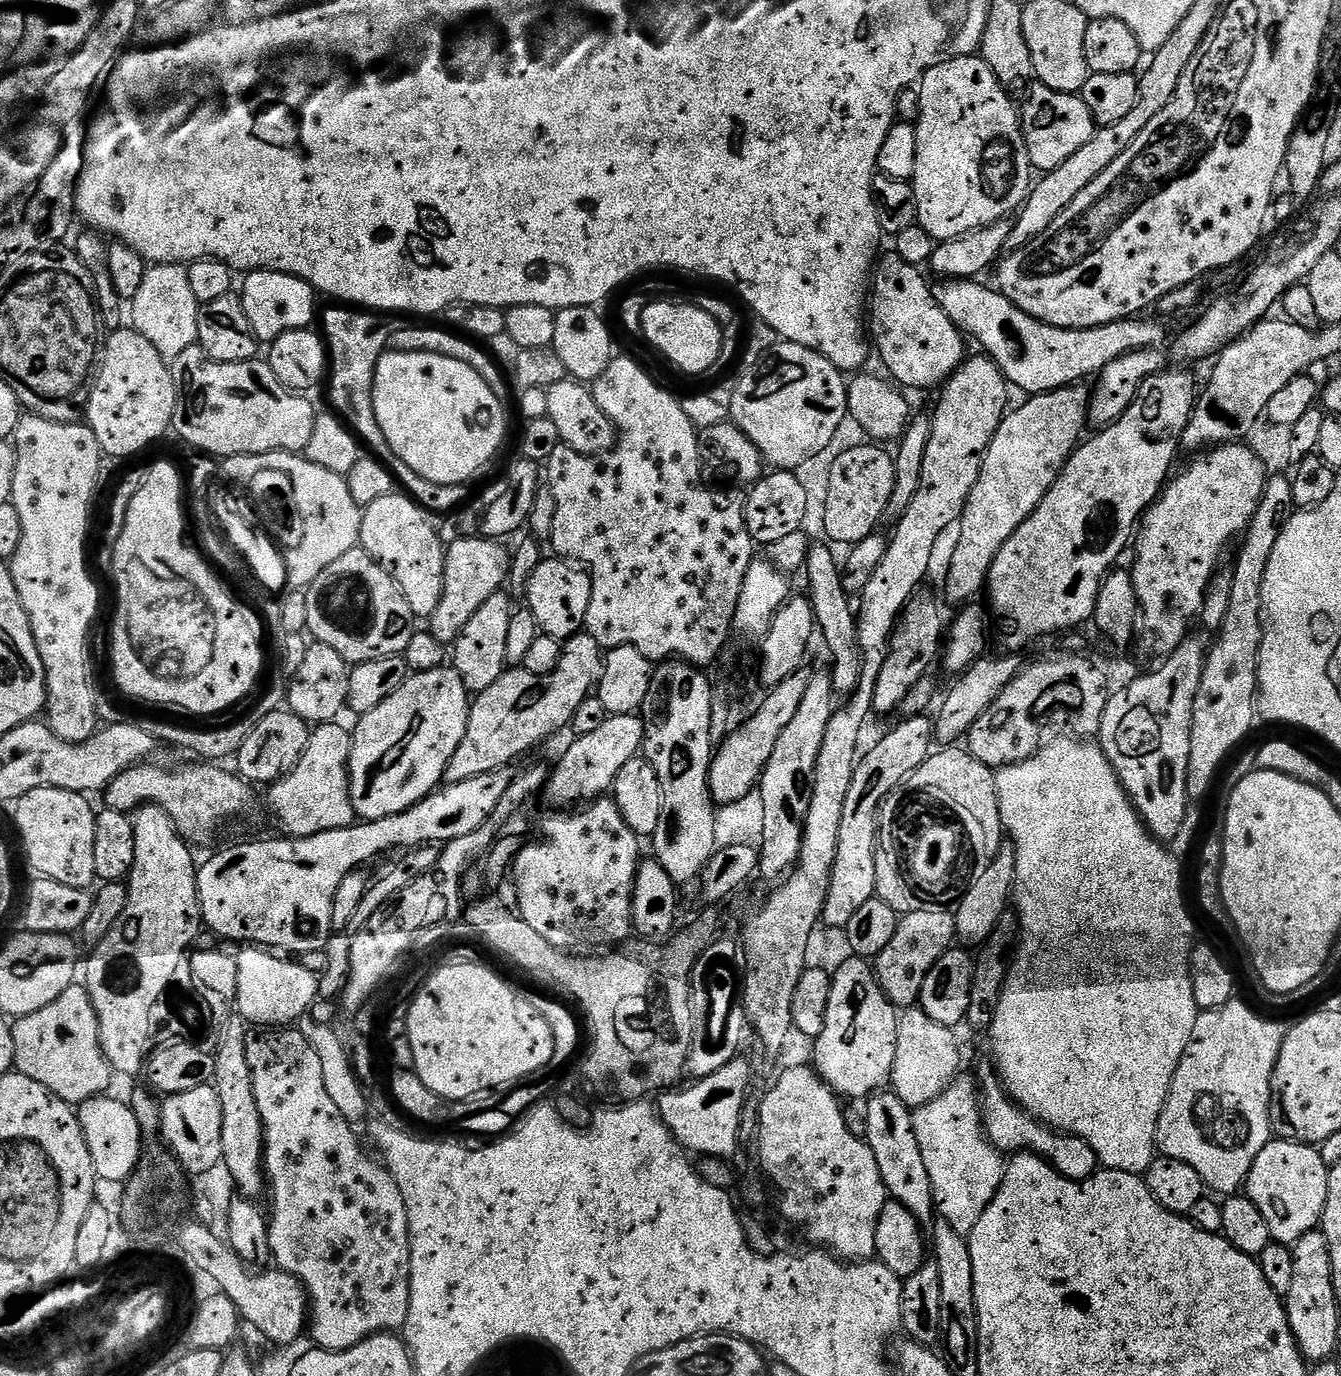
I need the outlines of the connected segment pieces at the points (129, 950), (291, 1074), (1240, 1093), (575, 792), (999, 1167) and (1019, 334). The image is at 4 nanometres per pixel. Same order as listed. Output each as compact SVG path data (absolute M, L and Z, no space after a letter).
M146 804L143 808L136 809L134 813L134 850L136 851L134 854L134 866L126 881L128 886L126 910L122 910L122 914L114 922L110 934L106 934L106 938L102 938L102 942L91 949L89 956L92 957L88 960L88 980L86 979L90 1002L94 1006L94 1014L98 1016L98 1038L104 1051L104 1057L111 1064L113 1073L120 1074L120 1072L125 1072L128 1076L136 1076L139 1072L141 1075L146 1068L146 1061L149 1056L144 1053L144 1036L148 1036L148 1020L150 1018L148 1012L152 1012L152 1000L156 1000L156 996L160 996L160 988L164 988L164 984L168 984L168 976L172 976L172 968L176 968L176 960L180 960L180 948L191 949L195 945L196 935L199 934L200 928L202 932L200 899L196 893L198 860L192 857L193 849L187 840L180 837L180 831L172 825L172 820L166 814L166 810L162 810L157 804Z
M253 1027L251 1030L245 1031L244 1049L246 1050L246 1066L250 1070L250 1078L252 1079L254 1102L258 1106L260 1122L264 1127L264 1174L267 1183L270 1185L270 1196L272 1192L272 1214L270 1210L270 1215L267 1217L272 1260L279 1271L288 1272L304 1284L304 1290L308 1293L308 1303L310 1305L310 1336L312 1332L313 1340L311 1343L317 1348L325 1348L327 1352L341 1352L342 1350L350 1350L350 1346L358 1346L358 1342L362 1342L371 1336L376 1336L380 1332L395 1333L397 1330L403 1329L410 1310L410 1226L408 1225L408 1215L406 1214L406 1202L402 1202L402 1190L398 1190L398 1182L394 1182L394 1178L379 1159L373 1158L371 1160L364 1153L364 1148L360 1145L360 1140L356 1137L355 1130L352 1129L355 1128L353 1121L347 1120L342 1114L342 1110L338 1110L338 1106L334 1106L334 1101L330 1099L330 1094L326 1091L326 1081L322 1078L322 1058L318 1058L318 1050L314 1050L314 1046L310 1046L310 1042L301 1034L299 1027Z
M1233 998L1226 1002L1226 1006L1218 1006L1214 1010L1203 1010L1197 1015L1194 1022L1194 1034L1190 1034L1190 1042L1182 1054L1182 1062L1178 1062L1178 1070L1172 1079L1172 1085L1168 1091L1168 1097L1164 1103L1162 1114L1158 1118L1158 1130L1156 1131L1156 1151L1161 1156L1178 1158L1178 1162L1186 1162L1186 1166L1191 1166L1202 1178L1205 1189L1212 1188L1221 1197L1227 1198L1239 1193L1248 1183L1248 1175L1254 1166L1254 1158L1262 1154L1262 1150L1267 1146L1269 1140L1273 1139L1274 1129L1272 1127L1272 1075L1274 1066L1278 1062L1280 1047L1284 1041L1285 1025L1275 1024L1272 1020L1263 1020L1254 1009L1248 1004L1243 1004L1240 998Z
M609 715L602 727L591 734L577 736L573 744L565 750L551 769L548 783L542 789L545 796L556 810L568 810L585 802L599 800L611 789L618 778L618 770L626 766L626 762L637 759L644 742L644 722L639 715Z
M959 1075L938 1098L915 1109L912 1121L922 1160L929 1171L937 1215L967 1237L997 1193L1006 1167L999 1149L984 1135L977 1081Z
M941 279L939 283L940 285L935 285L934 295L936 297L936 301L938 302L938 306L944 311L947 323L951 325L951 327L953 324L954 327L961 328L961 330L964 331L966 335L973 336L973 338L976 339L978 343L980 343L979 351L983 353L983 355L991 359L993 363L998 366L998 370L1002 370L1005 380L1007 380L1009 384L1022 388L1022 390L1024 390L1029 396L1040 395L1042 393L1053 392L1054 389L1077 385L1080 381L1083 381L1080 379L1086 376L1096 378L1100 375L1100 372L1104 367L1110 366L1110 362L1114 362L1115 360L1122 358L1126 354L1130 354L1131 352L1140 352L1144 348L1155 348L1157 346L1163 345L1162 342L1164 340L1164 328L1159 324L1159 322L1161 323L1159 319L1156 319L1156 321L1144 320L1148 318L1129 318L1127 320L1119 320L1118 322L1103 324L1102 326L1094 326L1093 328L1059 328L1058 326L1054 326L1053 324L1043 324L1038 318L1034 318L1030 314L1026 314L1024 311L1022 311L1021 308L1014 306L1014 302L1010 302L1010 298L1006 298L1003 292L997 290L995 287L992 287L992 289L987 288L987 286L984 284L980 284L984 282L977 282L975 279Z

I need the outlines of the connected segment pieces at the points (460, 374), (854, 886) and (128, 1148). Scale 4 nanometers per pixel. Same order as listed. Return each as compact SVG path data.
M385 351L374 370L374 414L390 450L426 482L467 485L504 444L501 397L458 358L433 352Z
M927 715L912 716L902 722L894 725L865 756L863 753L854 770L850 794L846 794L846 806L842 810L842 826L838 830L838 854L828 883L828 897L824 900L822 920L827 927L847 929L855 912L876 896L879 803L903 783L909 773L918 770L933 751L934 724Z
M101 1094L79 1105L78 1115L94 1170L101 1181L108 1184L120 1184L131 1180L136 1171L142 1151L142 1137L138 1118L131 1103L115 1100L112 1094Z

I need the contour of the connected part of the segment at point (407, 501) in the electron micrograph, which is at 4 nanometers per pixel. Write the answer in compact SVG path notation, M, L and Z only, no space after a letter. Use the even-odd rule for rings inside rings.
M393 494L386 498L378 498L378 502L370 502L370 506L363 509L362 526L360 527L359 547L374 558L398 582L406 602L410 602L410 610L417 618L431 618L434 610L438 610L438 602L442 598L444 589L444 553L445 541L440 541L436 528L431 524L429 513L425 512L411 496L407 494Z

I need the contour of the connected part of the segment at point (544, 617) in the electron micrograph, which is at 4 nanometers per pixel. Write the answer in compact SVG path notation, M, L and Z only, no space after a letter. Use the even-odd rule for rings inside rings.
M544 558L529 578L526 606L534 614L541 633L555 640L566 641L581 635L586 622L586 610L590 610L592 577L583 567L563 558Z

